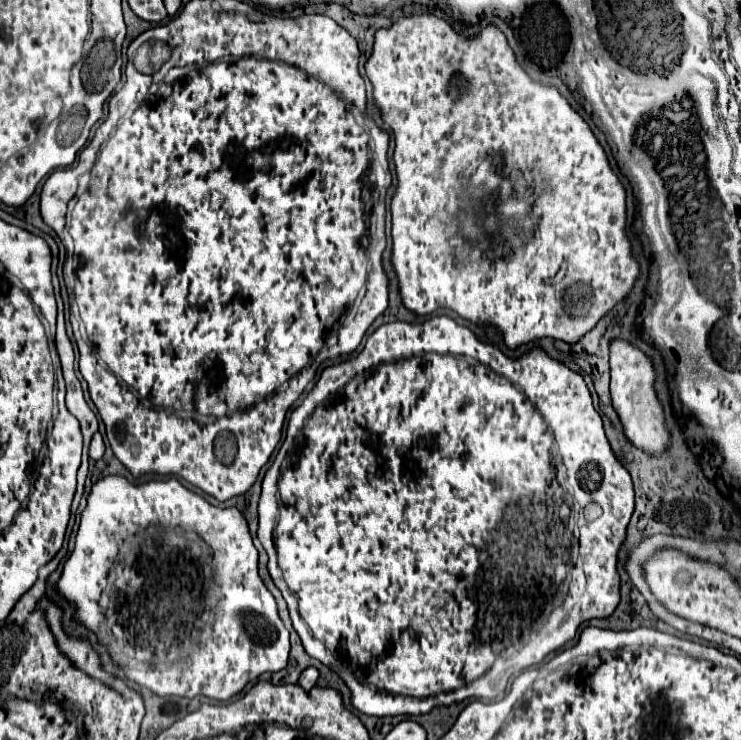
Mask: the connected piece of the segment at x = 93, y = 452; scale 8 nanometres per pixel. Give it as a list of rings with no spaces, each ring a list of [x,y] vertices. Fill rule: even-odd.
[[[97,432],[97,434],[93,436],[93,440],[91,440],[91,448],[89,448],[89,456],[91,456],[93,460],[101,460],[103,452],[105,452],[105,444],[103,444],[103,438],[101,438],[101,434]]]

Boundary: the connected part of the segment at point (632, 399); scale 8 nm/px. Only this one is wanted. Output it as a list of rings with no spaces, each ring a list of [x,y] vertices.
[[[613,340],[611,342],[611,398],[613,406],[623,422],[625,436],[639,448],[643,448],[647,454],[661,454],[669,442],[671,436],[665,430],[661,404],[653,390],[655,372],[651,366],[651,360],[633,344],[627,340]]]

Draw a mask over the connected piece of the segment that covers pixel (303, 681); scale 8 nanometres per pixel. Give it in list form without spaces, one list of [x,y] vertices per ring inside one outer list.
[[[305,668],[303,672],[301,672],[301,676],[299,676],[299,686],[303,688],[303,690],[311,690],[313,686],[315,686],[315,682],[317,682],[317,678],[319,678],[319,672],[317,672],[317,668]]]

